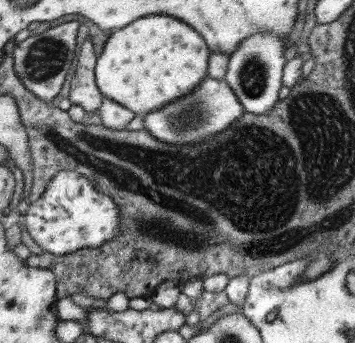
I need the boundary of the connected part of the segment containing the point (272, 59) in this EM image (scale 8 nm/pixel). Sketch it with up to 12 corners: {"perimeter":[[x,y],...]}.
{"perimeter":[[242,42],[225,80],[247,113],[279,104],[289,42]]}

